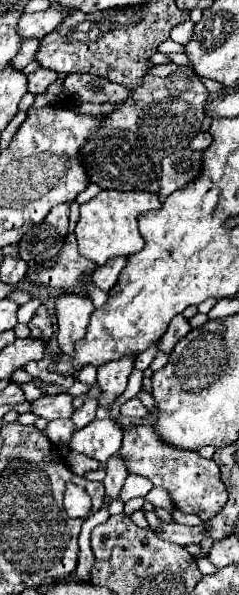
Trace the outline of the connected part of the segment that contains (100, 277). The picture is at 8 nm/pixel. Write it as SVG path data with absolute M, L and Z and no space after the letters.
M115 257L115 261L107 261L107 265L99 267L95 271L95 275L93 275L95 287L99 287L99 289L103 289L107 293L117 283L117 279L119 279L121 271L125 269L125 265L127 265L125 257Z

